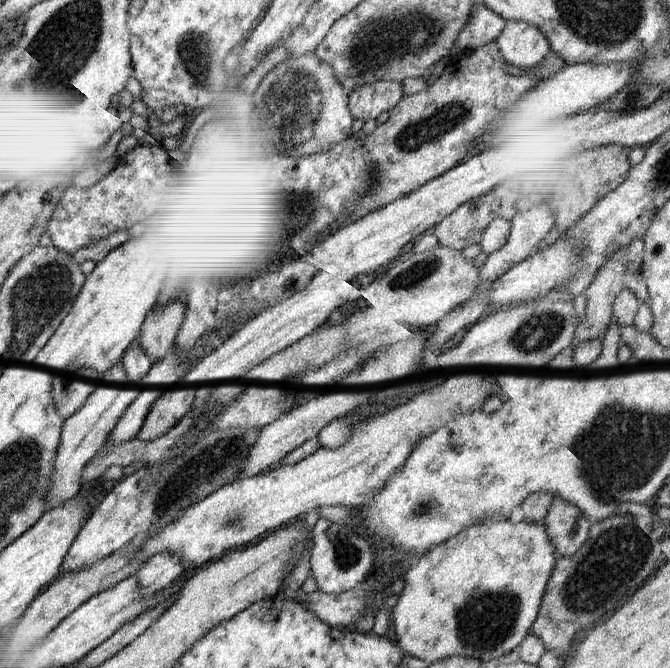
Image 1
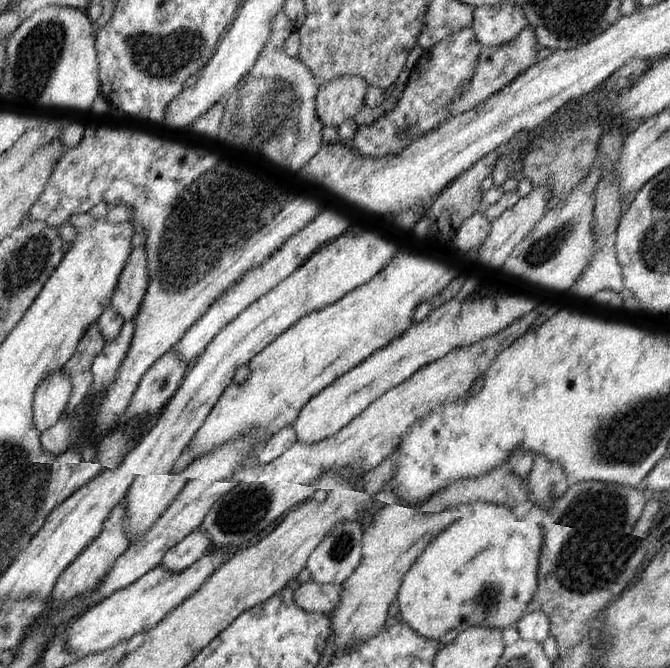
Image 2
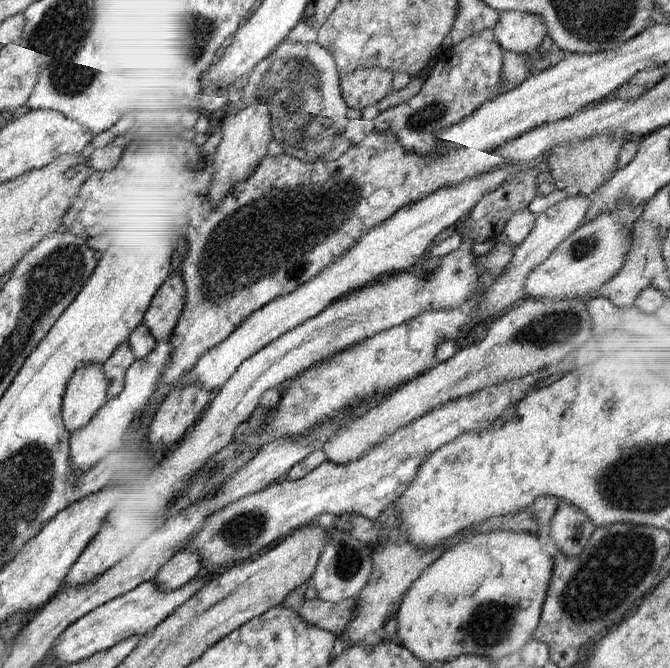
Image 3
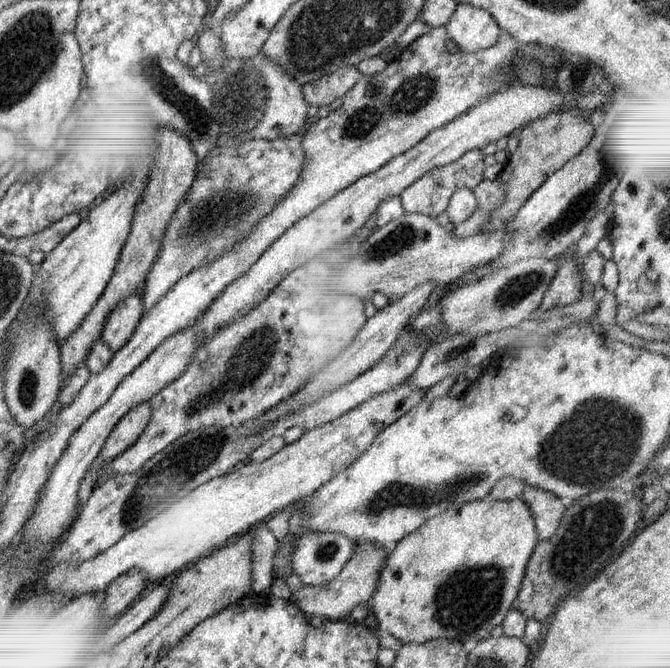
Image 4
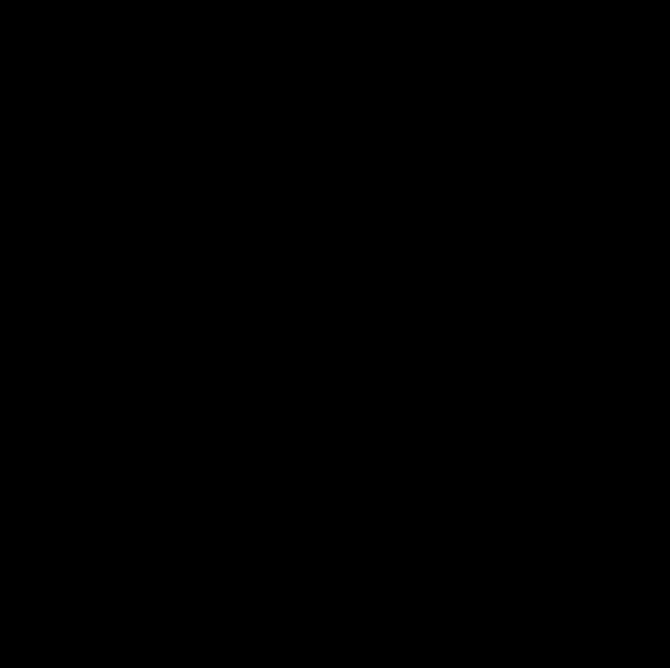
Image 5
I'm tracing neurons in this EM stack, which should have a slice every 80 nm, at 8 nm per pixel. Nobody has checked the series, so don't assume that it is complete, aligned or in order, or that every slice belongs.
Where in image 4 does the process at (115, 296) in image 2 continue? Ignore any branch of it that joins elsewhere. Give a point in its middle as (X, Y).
(121, 327)

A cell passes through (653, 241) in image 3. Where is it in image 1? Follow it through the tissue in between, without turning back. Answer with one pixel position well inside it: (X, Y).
(613, 279)

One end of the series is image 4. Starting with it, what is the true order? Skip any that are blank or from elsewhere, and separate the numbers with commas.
4, 1, 3, 2

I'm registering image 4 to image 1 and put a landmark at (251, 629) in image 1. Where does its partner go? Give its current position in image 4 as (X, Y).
(232, 629)

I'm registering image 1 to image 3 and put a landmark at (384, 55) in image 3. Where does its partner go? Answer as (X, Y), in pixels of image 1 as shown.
(390, 61)

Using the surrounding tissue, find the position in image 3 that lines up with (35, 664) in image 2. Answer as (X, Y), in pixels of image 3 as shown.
(34, 663)

